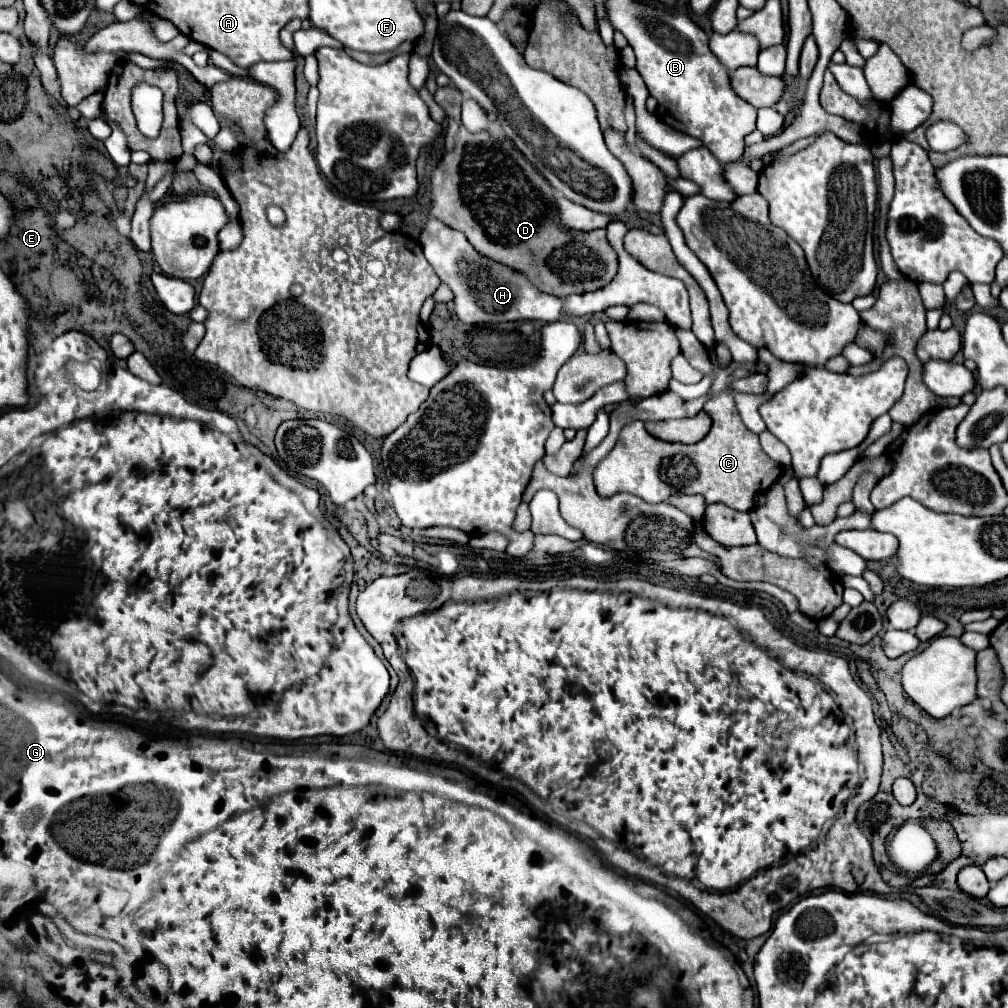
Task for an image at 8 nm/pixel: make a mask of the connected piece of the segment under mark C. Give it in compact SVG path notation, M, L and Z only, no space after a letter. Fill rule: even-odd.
M721 393L713 399L709 399L703 407L703 411L713 419L711 431L695 445L683 445L683 443L661 443L659 439L653 439L641 421L633 421L623 427L621 437L613 451L597 465L595 469L595 489L601 497L613 497L617 493L631 493L641 497L647 503L663 503L673 495L701 495L705 497L707 505L723 503L727 507L733 507L735 511L751 511L755 505L755 495L765 493L783 473L783 467L775 463L759 443L759 437L751 433L739 419L733 397L727 393Z

